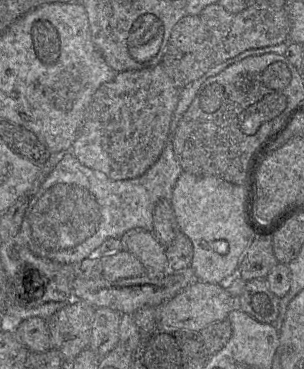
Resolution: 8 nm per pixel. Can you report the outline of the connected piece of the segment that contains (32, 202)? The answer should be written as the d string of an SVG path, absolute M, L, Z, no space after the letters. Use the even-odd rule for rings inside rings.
M288 43L244 51L234 58L213 65L203 76L182 88L171 117L164 149L155 163L139 177L126 180L109 179L104 173L81 164L71 152L65 152L29 199L18 232L21 242L39 257L77 266L85 258L94 255L95 250L109 238L120 239L128 230L134 228L152 232L156 204L161 200L171 200L175 183L183 172L174 154L172 142L176 127L200 86L209 77L249 56L266 53L284 55Z

